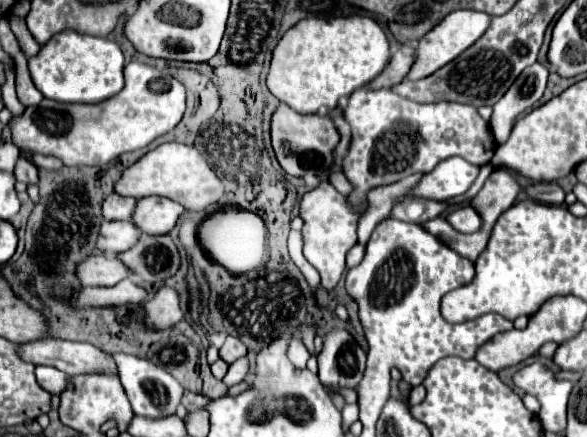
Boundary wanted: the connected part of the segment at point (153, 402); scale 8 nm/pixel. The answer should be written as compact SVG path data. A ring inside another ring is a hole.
M112 354L116 364L118 364L118 372L120 372L120 382L128 394L130 406L134 416L144 416L144 418L164 418L164 416L172 416L176 414L176 408L180 404L182 398L182 386L160 366L148 362L148 360L140 360L136 356L128 356L128 354Z

